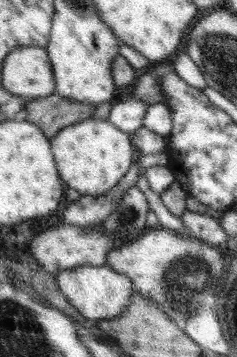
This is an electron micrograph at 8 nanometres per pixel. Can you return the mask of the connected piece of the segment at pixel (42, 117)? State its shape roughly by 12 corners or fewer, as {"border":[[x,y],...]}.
{"border":[[54,93],[31,100],[16,118],[52,139],[92,118],[96,104]]}

